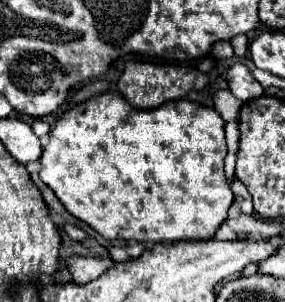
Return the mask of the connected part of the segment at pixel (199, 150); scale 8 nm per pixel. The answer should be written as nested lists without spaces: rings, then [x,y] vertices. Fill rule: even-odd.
[[[105,91],[99,93],[73,109],[69,109],[57,125],[49,133],[49,143],[43,147],[41,155],[41,181],[53,189],[53,193],[59,197],[59,201],[65,205],[65,209],[85,221],[89,227],[93,227],[97,233],[101,233],[105,239],[135,239],[135,241],[149,241],[149,243],[177,243],[177,241],[207,241],[213,239],[217,227],[227,219],[227,211],[233,203],[233,193],[229,189],[225,171],[223,171],[223,161],[227,155],[227,145],[225,145],[225,131],[223,131],[223,119],[221,115],[205,105],[191,103],[185,99],[177,99],[171,103],[163,103],[163,107],[155,107],[151,111],[139,111],[137,107],[131,107],[119,91]]]

